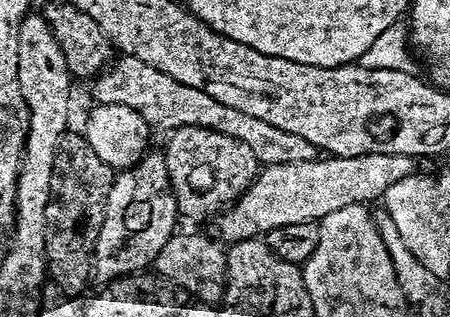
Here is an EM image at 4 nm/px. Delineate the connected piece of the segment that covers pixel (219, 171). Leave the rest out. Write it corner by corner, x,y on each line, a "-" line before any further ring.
176,127
173,128
170,140
164,146
166,168
170,178
170,191
178,202
178,214
185,219
213,220
219,213
227,210
231,204
237,202
240,196
253,185
258,177
260,164
256,153
244,145
236,137
228,137
219,131
207,127

